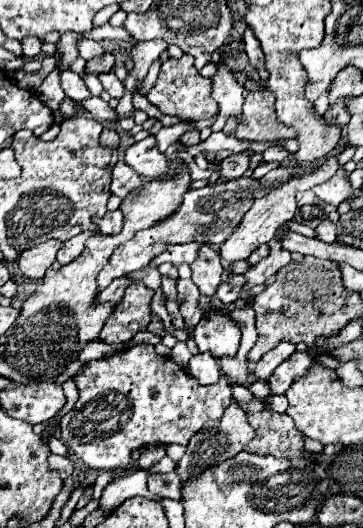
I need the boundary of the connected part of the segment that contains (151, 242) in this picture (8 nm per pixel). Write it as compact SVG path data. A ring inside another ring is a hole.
M318 162L312 164L294 164L290 168L276 168L272 172L268 172L262 180L254 180L250 176L242 176L236 180L230 180L226 184L218 184L218 186L204 186L200 190L188 190L184 194L184 200L180 204L180 208L176 210L176 214L172 214L172 218L166 218L164 222L158 222L156 226L150 226L148 230L140 230L140 234L136 234L134 238L130 238L128 242L124 242L122 246L118 246L112 254L112 258L108 260L108 264L100 270L100 274L96 276L98 282L98 292L102 292L114 278L126 276L128 272L134 270L142 270L148 266L148 262L162 254L170 244L186 244L186 242L200 242L200 244L212 244L218 246L222 244L242 222L244 214L250 210L256 194L264 196L272 186L278 186L280 182L292 178L292 176L302 176L310 170L316 170Z

